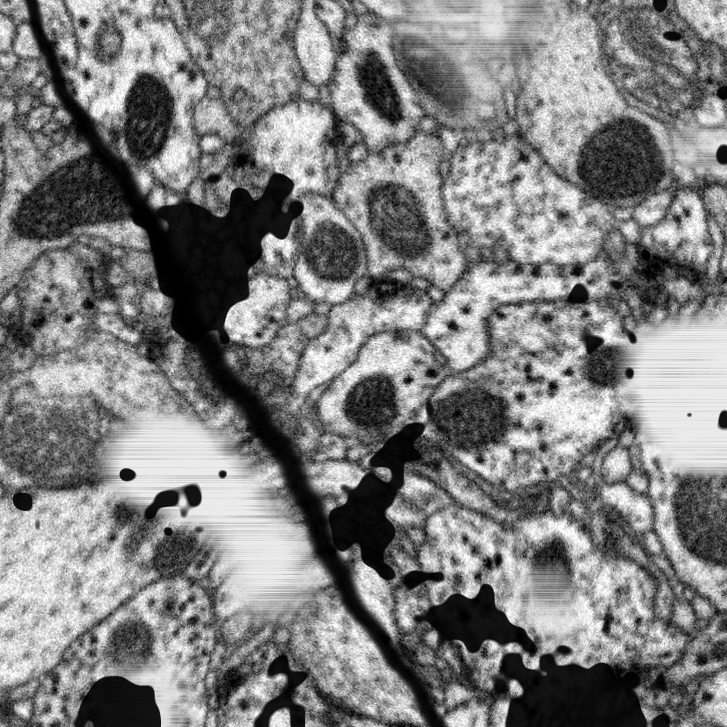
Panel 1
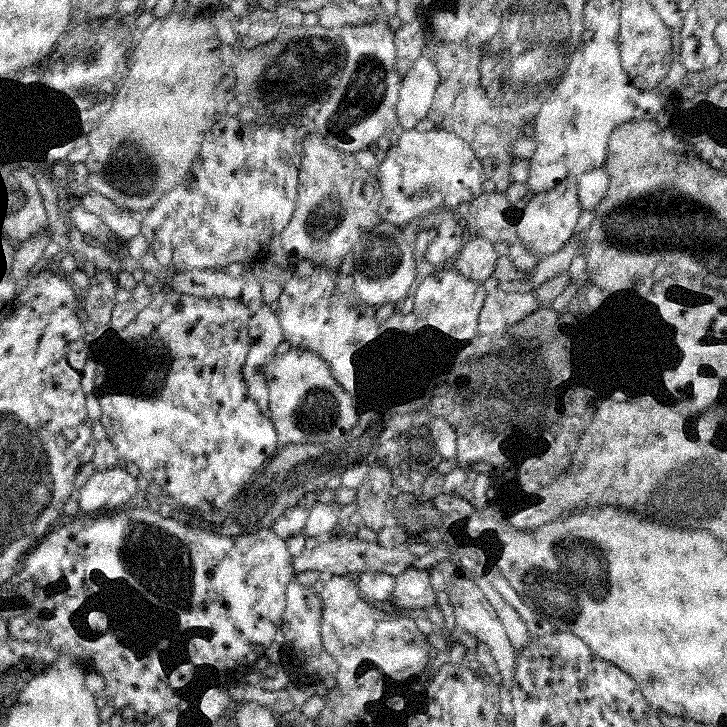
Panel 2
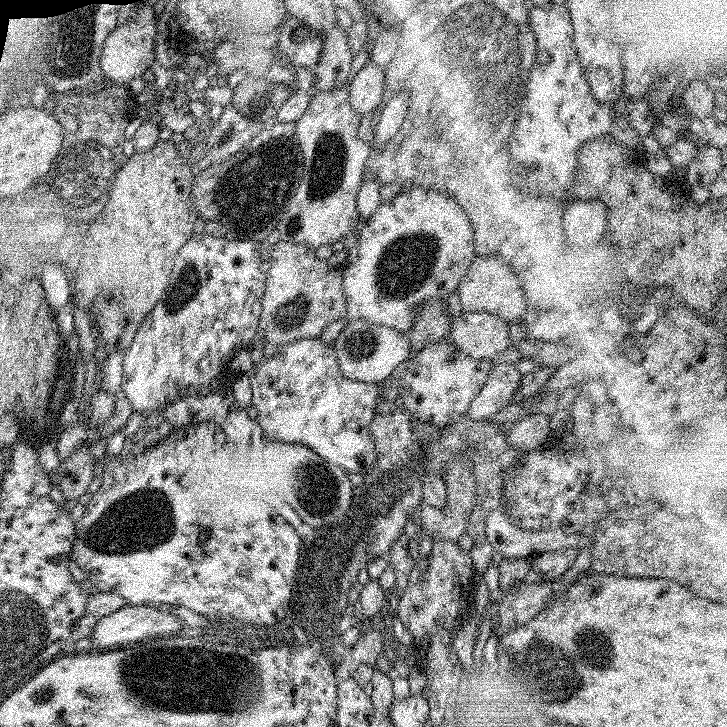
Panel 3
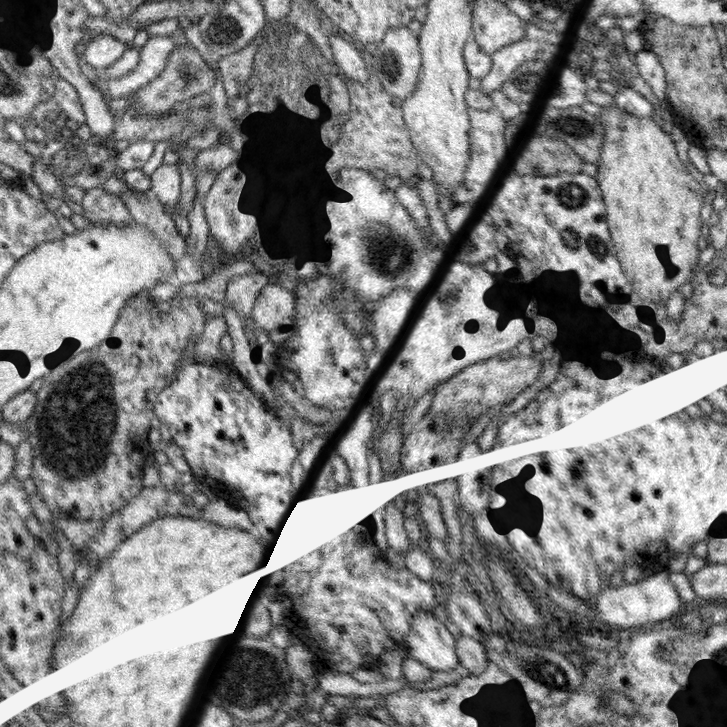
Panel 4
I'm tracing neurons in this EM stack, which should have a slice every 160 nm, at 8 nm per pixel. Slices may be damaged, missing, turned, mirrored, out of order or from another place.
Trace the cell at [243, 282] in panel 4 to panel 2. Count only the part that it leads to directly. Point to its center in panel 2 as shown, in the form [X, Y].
[490, 216]

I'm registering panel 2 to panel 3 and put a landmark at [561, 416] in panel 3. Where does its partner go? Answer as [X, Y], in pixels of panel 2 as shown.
[556, 338]

